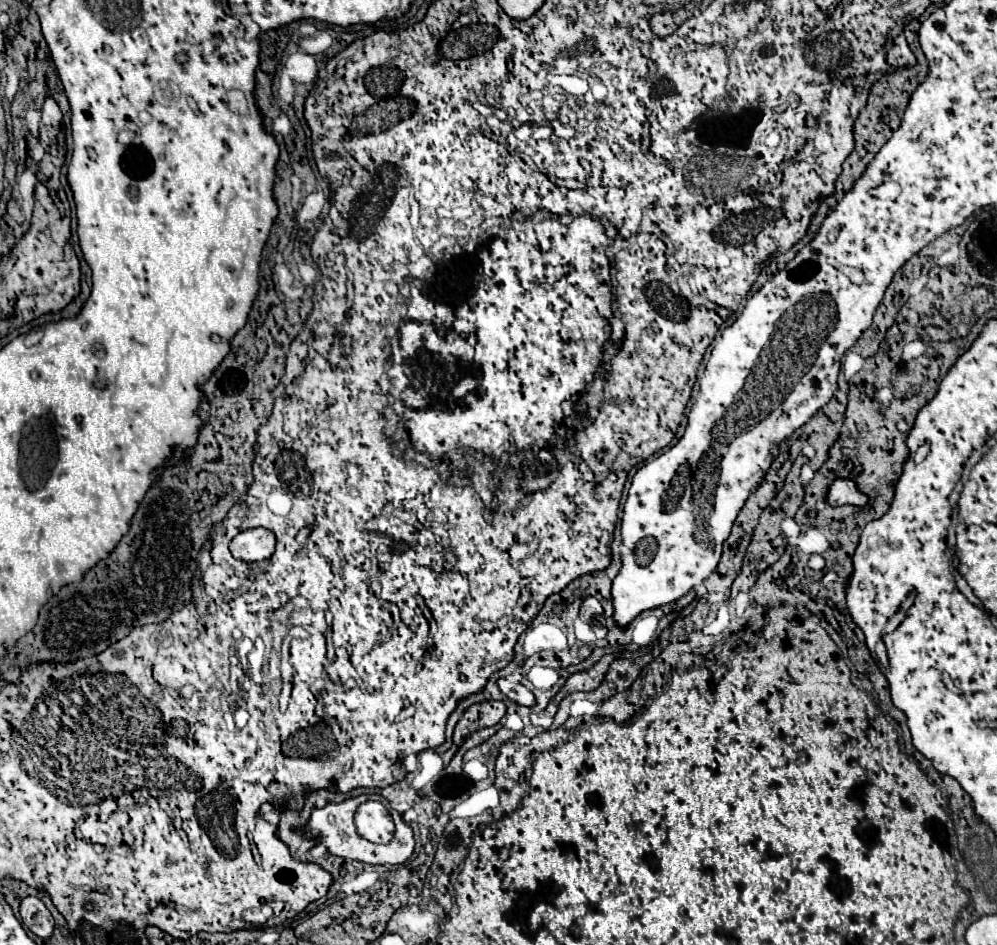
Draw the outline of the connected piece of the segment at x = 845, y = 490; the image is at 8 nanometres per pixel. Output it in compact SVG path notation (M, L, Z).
M837 478L829 492L827 492L827 502L831 506L843 506L843 504L857 504L857 506L863 506L867 502L867 496L863 492L859 492L857 484L853 480L843 480L843 478Z

